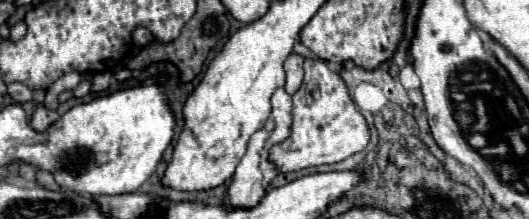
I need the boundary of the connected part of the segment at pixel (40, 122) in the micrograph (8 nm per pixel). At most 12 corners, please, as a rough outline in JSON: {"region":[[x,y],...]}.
{"region":[[39,104],[31,116],[35,130],[45,130],[59,118],[57,110]]}

